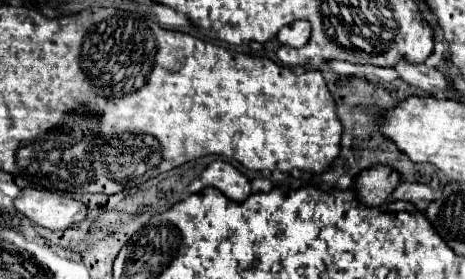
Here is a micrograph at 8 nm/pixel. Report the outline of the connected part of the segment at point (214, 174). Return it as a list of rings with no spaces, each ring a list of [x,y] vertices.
[[[213,161],[199,177],[199,181],[207,187],[219,189],[227,199],[231,201],[243,201],[247,195],[251,195],[251,185],[249,179],[237,171],[231,163],[227,161]]]

